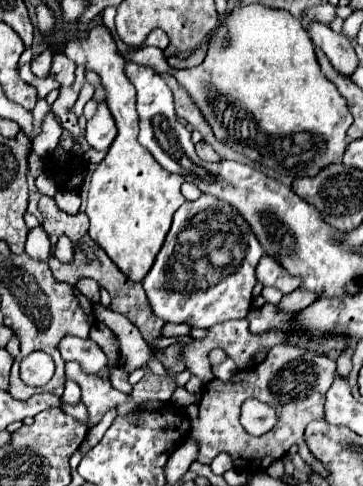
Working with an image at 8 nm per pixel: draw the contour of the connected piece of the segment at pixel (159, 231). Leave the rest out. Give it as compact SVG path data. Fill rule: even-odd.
M92 27L86 35L70 37L64 45L64 55L100 75L102 85L106 87L106 103L118 127L118 137L108 149L106 159L96 167L90 181L86 205L86 215L90 217L90 237L110 255L128 279L142 281L154 265L164 237L170 231L174 211L186 201L180 193L184 179L182 175L174 175L158 167L150 151L138 143L134 85L126 79L126 75L122 75L122 63L126 63L126 59L118 55L110 31L106 27Z

